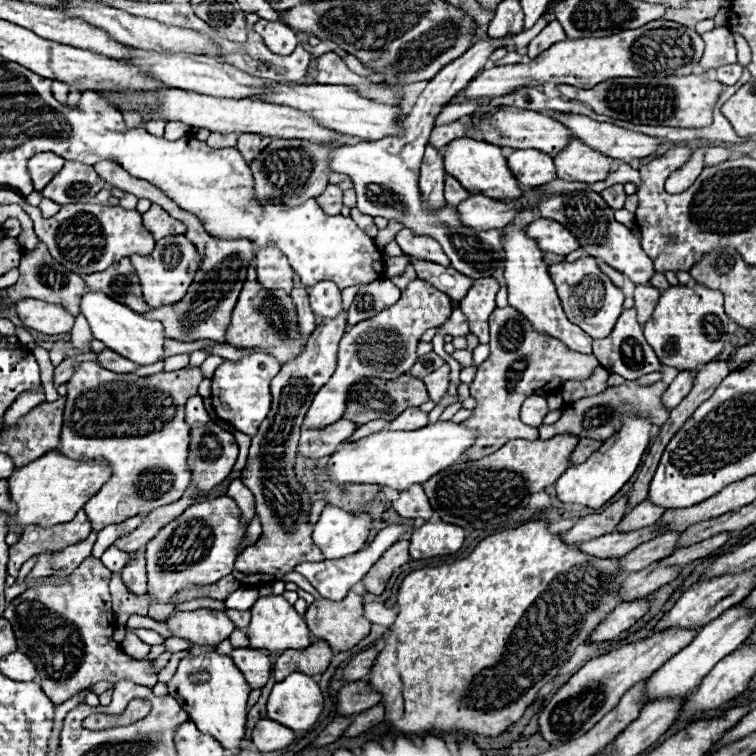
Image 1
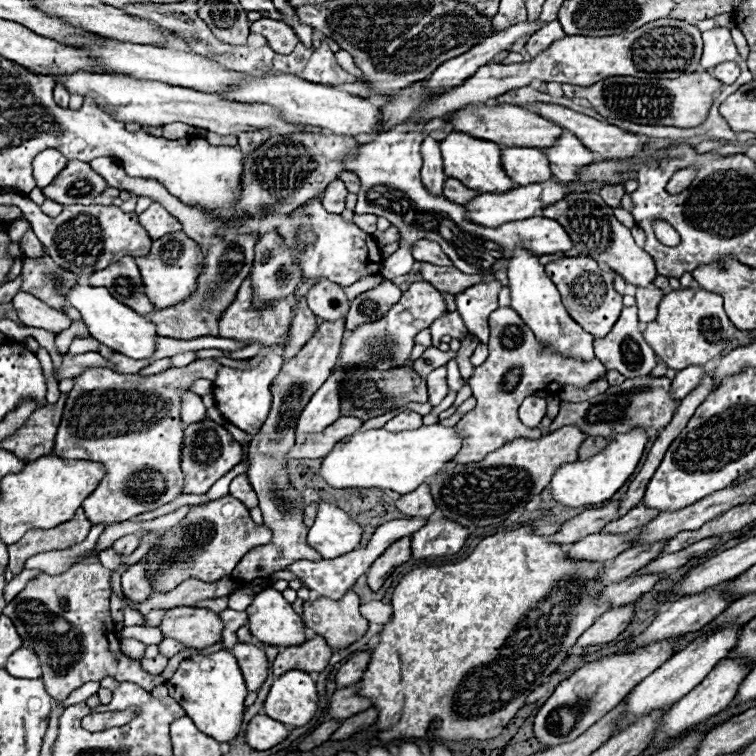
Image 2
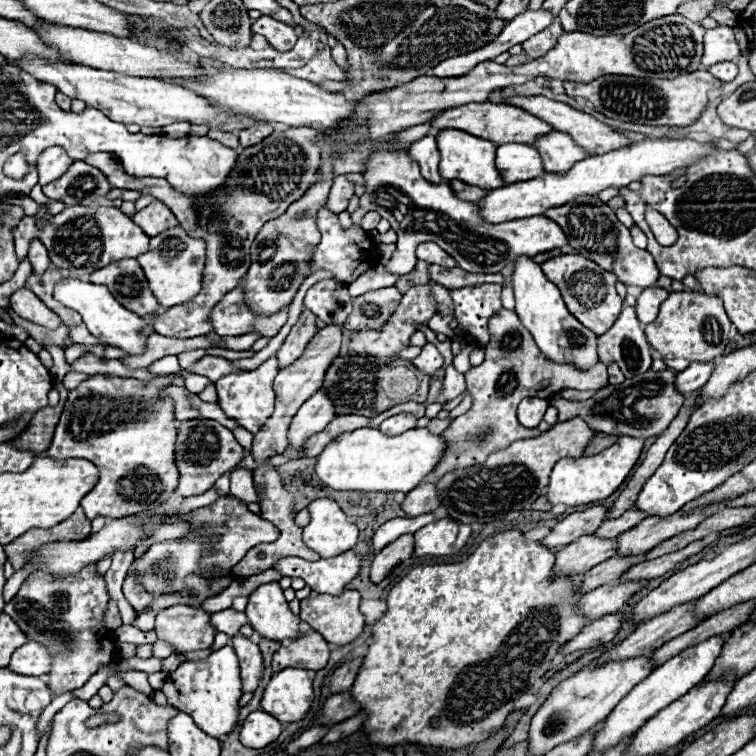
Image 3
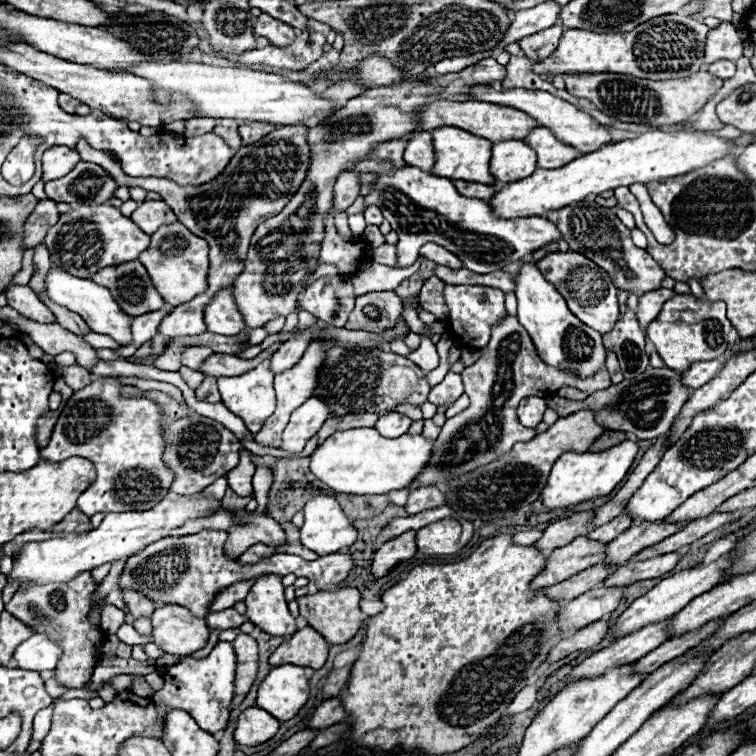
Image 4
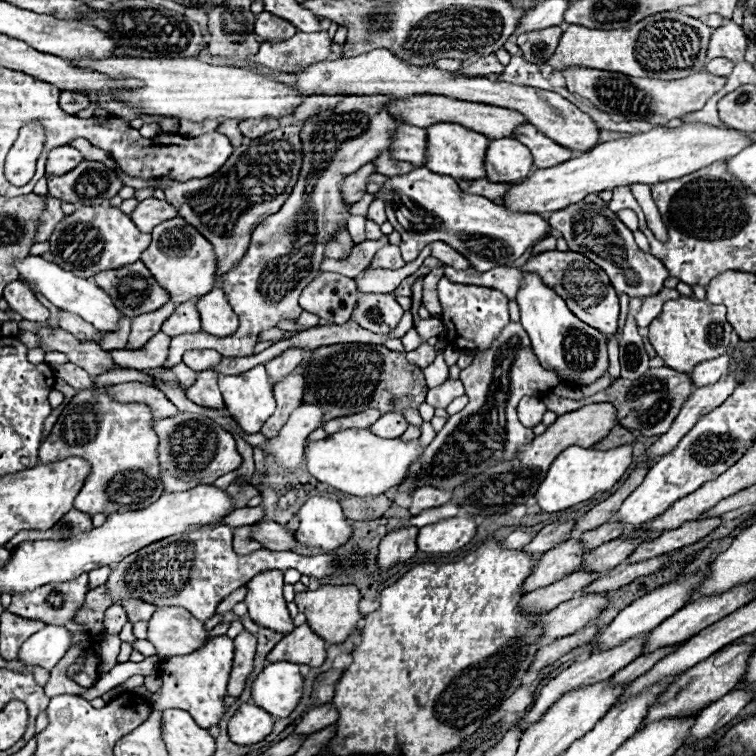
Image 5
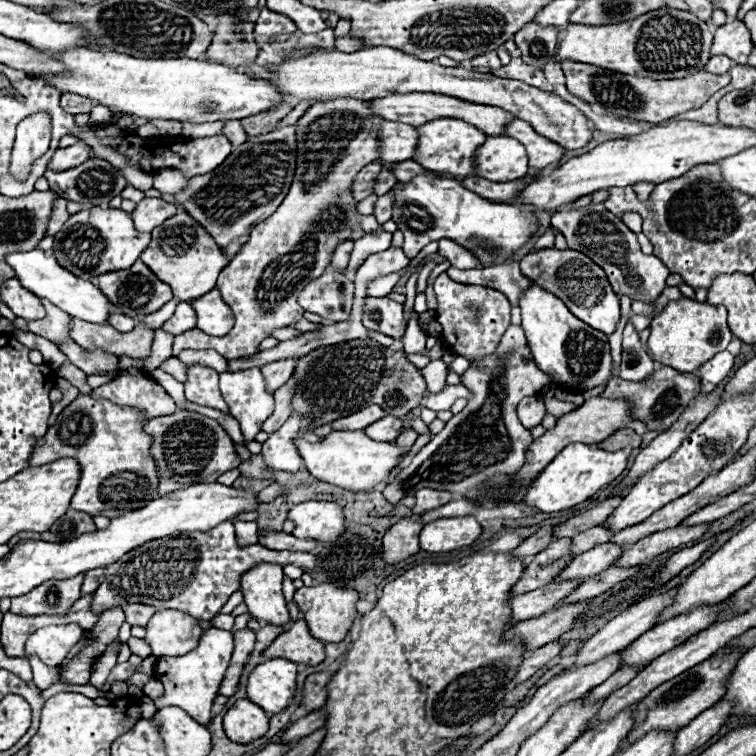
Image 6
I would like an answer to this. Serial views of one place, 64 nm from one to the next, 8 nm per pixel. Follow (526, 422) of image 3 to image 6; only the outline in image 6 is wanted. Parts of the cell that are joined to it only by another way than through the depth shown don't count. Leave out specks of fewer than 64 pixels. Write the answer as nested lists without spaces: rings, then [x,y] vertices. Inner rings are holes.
[[[528,396],[518,404],[518,418],[526,428],[534,428],[542,422],[546,410],[544,400],[540,396]]]

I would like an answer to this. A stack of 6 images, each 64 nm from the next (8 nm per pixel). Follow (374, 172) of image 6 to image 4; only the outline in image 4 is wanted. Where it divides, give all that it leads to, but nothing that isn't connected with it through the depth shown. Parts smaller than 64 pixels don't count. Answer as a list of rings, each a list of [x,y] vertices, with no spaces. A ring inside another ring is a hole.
[[[342,172],[334,184],[334,208],[336,212],[346,210],[360,196],[360,174]]]

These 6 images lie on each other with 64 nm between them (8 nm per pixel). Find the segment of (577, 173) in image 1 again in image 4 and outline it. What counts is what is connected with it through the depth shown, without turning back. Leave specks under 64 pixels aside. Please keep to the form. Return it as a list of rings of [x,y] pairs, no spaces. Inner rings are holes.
[[[548,128],[530,130],[528,136],[524,138],[524,142],[528,146],[532,146],[532,150],[538,156],[538,166],[544,166],[544,168],[564,166],[564,164],[572,162],[572,158],[580,156],[578,150],[574,150],[572,146],[556,140],[554,134]]]

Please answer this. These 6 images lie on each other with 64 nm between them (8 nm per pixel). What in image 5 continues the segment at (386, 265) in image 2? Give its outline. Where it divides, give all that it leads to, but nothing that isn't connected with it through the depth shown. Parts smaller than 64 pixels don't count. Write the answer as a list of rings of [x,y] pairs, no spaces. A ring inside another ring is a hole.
[[[428,168],[412,170],[404,178],[390,178],[384,182],[384,188],[376,198],[384,198],[388,204],[386,214],[394,230],[402,234],[400,250],[406,262],[412,262],[426,244],[442,240],[464,254],[474,270],[492,270],[496,266],[512,264],[526,252],[526,248],[552,232],[542,216],[512,212],[488,198],[466,194],[458,188],[452,176],[440,176]]]

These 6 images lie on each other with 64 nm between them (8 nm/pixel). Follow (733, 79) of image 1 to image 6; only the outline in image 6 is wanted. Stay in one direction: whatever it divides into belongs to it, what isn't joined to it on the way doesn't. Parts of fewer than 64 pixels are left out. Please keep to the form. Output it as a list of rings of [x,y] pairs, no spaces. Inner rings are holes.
[[[718,54],[718,56],[712,56],[706,64],[706,70],[712,72],[712,74],[726,74],[728,70],[732,68],[732,60],[724,54]]]

